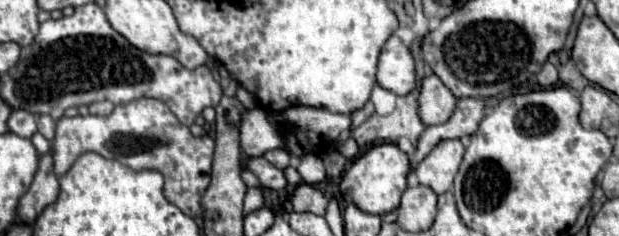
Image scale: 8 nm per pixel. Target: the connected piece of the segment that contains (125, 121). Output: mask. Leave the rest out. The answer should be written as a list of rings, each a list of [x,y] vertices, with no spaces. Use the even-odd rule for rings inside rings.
[[[137,98],[125,106],[115,106],[109,116],[63,116],[57,122],[53,140],[55,174],[65,174],[83,152],[95,152],[117,160],[133,170],[157,170],[165,176],[165,196],[187,216],[201,216],[201,196],[211,180],[213,138],[195,138],[167,104],[153,98]]]

